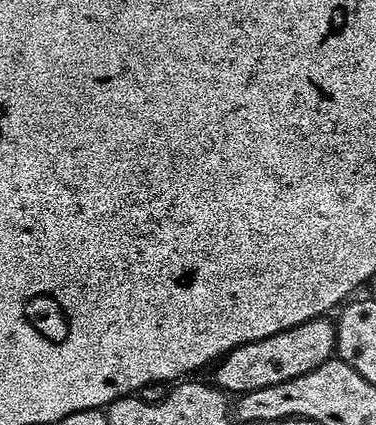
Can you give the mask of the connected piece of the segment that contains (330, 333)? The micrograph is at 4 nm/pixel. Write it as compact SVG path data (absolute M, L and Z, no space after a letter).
M328 318L310 320L294 330L274 334L265 340L242 344L215 365L215 387L225 394L243 394L266 390L266 386L282 386L302 374L310 374L333 359L336 351L336 324Z

